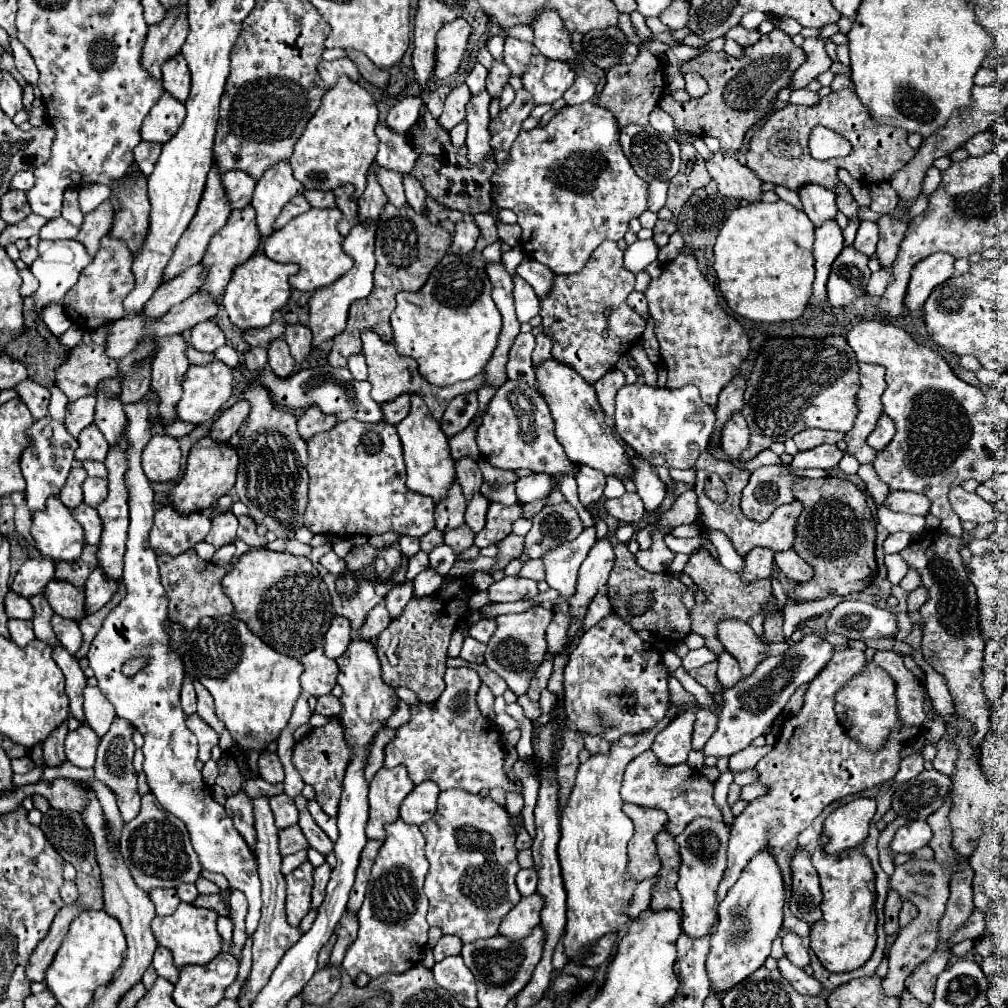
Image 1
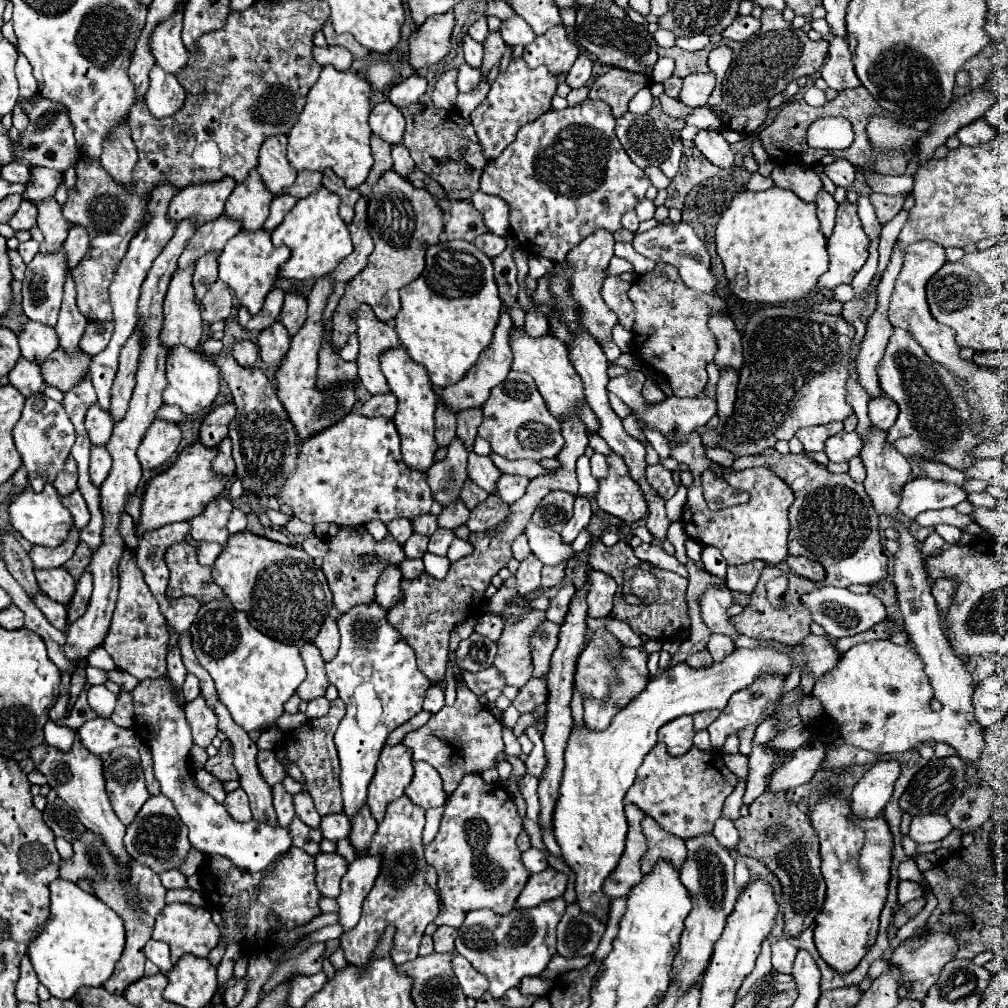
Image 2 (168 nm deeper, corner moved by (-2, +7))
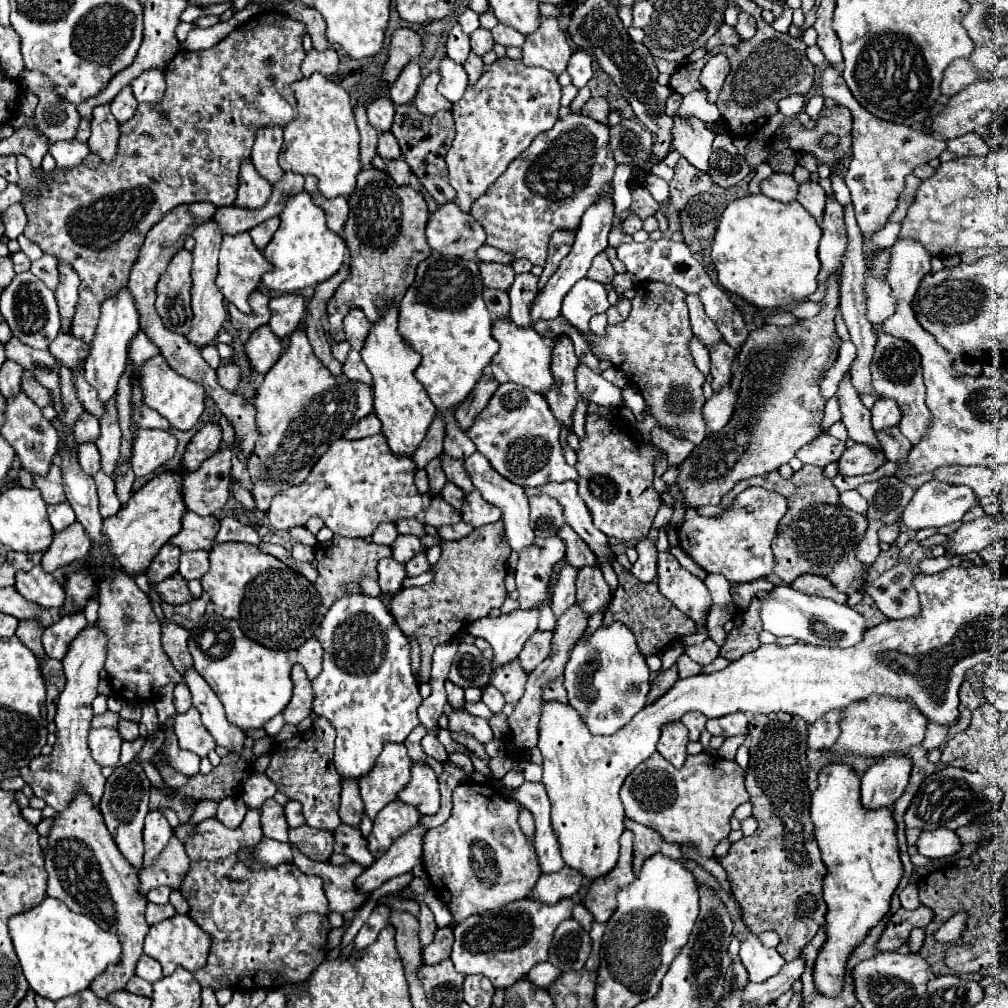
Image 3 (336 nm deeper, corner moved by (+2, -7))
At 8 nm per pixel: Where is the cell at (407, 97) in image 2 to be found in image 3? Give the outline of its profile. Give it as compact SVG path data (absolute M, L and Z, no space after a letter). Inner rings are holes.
M414 60L414 62L410 62L406 66L406 70L402 70L402 74L398 76L398 80L390 88L390 100L394 102L394 106L402 106L406 102L412 102L418 86L420 86L420 82L422 82L420 66Z

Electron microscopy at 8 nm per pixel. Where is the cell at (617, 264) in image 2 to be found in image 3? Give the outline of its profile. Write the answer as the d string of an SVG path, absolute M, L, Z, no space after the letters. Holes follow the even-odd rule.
M582 278L574 284L570 294L566 294L562 302L562 316L578 328L586 340L592 344L592 334L590 334L590 318L598 312L608 310L608 300L606 300L606 288L602 282L594 282L588 278Z

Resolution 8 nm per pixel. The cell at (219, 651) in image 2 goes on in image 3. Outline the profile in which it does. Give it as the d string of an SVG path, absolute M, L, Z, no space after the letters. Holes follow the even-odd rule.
M204 614L190 630L188 650L194 658L196 672L220 698L226 718L240 730L262 728L270 718L280 714L292 698L292 664L282 650L270 650L246 638L238 622L226 620L220 614Z

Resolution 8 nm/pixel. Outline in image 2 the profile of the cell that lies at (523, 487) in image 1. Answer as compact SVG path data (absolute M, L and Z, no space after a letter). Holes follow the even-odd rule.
M502 474L498 478L498 482L496 482L496 496L502 502L512 504L512 502L516 502L518 498L524 496L528 482L530 480L526 480L524 476L508 476L508 474Z

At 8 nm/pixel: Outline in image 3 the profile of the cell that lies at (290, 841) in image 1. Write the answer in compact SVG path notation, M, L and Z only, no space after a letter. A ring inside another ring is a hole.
M298 826L288 830L290 844L294 844L298 850L302 850L304 856L318 862L328 862L328 856L332 854L332 832L328 830L314 830L310 826Z

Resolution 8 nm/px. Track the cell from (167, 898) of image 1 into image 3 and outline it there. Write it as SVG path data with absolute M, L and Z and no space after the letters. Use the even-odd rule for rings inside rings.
M78 794L76 800L58 814L58 818L54 820L54 826L50 830L48 836L50 844L46 854L46 872L48 872L48 890L46 894L52 898L62 900L70 910L84 914L88 918L92 918L98 926L102 926L108 932L114 932L122 944L122 958L118 964L112 964L110 970L102 972L94 982L92 982L92 992L98 998L106 998L112 992L120 992L126 990L126 982L134 976L134 966L138 964L140 956L142 956L142 946L144 946L144 938L148 934L148 924L144 918L146 912L146 896L140 892L140 876L138 872L130 866L130 862L126 862L126 858L122 858L122 852L118 850L114 838L110 836L110 832L106 830L106 824L102 820L100 810L92 804L92 800L86 794Z

